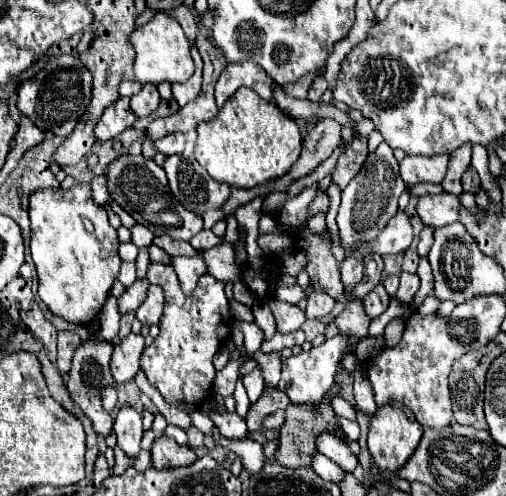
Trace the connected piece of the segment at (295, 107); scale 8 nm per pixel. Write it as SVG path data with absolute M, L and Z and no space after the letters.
M275 85L273 89L273 98L279 108L293 118L305 120L315 116L319 118L333 118L333 120L337 120L337 122L343 124L343 126L349 124L351 130L357 134L357 122L355 122L351 116L347 116L345 112L341 112L341 110L339 110L335 104L331 104L331 102L319 103L311 102L307 99L295 99L291 96L287 96L279 85Z

